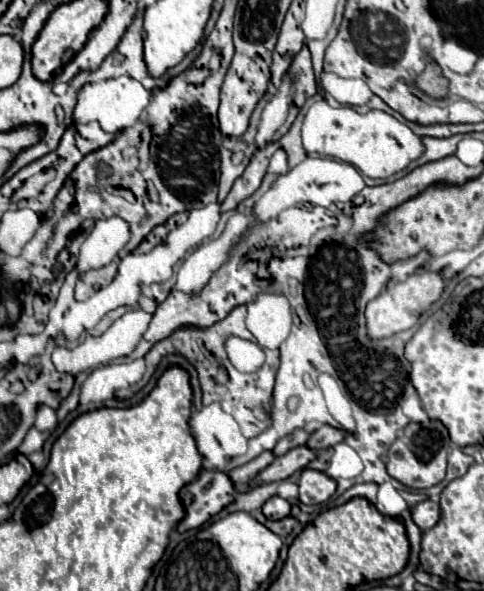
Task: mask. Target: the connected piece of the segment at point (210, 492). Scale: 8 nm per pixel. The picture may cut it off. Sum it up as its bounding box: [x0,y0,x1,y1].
[178,469,236,531]

